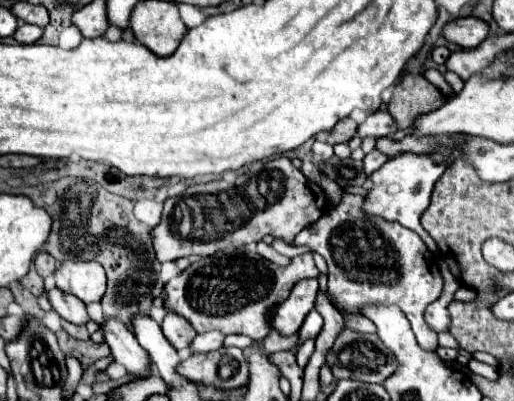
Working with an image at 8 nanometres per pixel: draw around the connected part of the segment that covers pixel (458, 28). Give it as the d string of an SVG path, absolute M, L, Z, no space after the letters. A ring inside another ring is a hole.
M460 17L444 25L444 39L464 49L476 49L488 37L488 25L476 17Z

